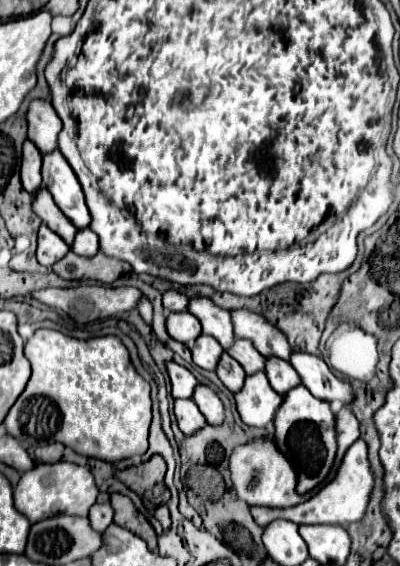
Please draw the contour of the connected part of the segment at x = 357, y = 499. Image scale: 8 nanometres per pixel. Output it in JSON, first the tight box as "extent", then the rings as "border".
{"extent":[250,438,374,526],"border":[[[358,438],[346,450],[346,456],[342,458],[342,464],[340,464],[336,476],[322,490],[318,490],[310,500],[306,500],[298,506],[292,506],[292,508],[250,506],[250,514],[258,526],[266,526],[268,522],[272,522],[276,518],[292,520],[296,524],[340,524],[340,526],[344,526],[348,522],[358,522],[364,516],[366,504],[370,500],[372,484],[374,484],[374,478],[372,478],[368,458],[366,458],[366,442],[362,438]]]}

